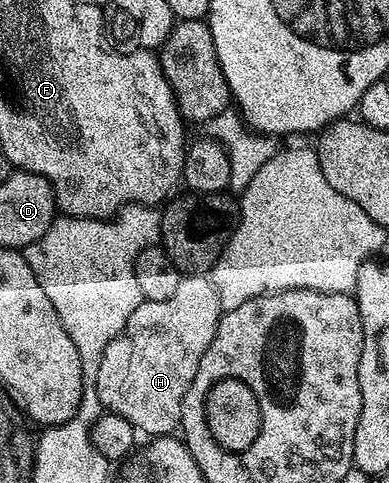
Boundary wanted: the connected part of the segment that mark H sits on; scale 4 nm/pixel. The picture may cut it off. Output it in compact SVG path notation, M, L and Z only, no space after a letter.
M205 275L182 276L179 287L176 289L175 295L171 295L171 299L159 299L158 301L138 300L135 311L131 311L131 319L127 319L127 327L118 337L111 339L111 343L107 343L107 351L103 351L103 363L99 363L99 371L95 374L97 400L100 401L102 410L114 413L115 415L121 415L123 419L127 419L127 423L133 425L138 434L145 435L145 433L149 433L148 436L150 438L164 437L172 434L181 424L183 399L190 396L191 390L198 380L201 371L201 360L207 351L207 347L211 347L211 339L215 337L216 327L221 322L222 312L217 288L213 285L212 280Z

